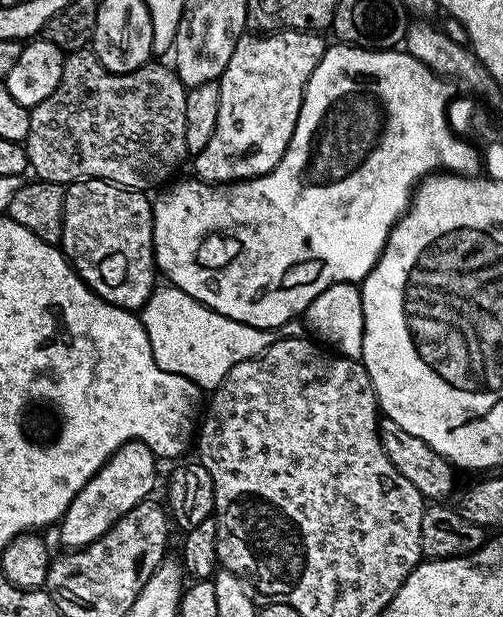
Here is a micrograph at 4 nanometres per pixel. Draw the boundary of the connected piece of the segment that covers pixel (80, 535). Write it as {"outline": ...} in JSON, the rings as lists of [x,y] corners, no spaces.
{"outline":[[[128,442],[119,447],[112,456],[83,484],[83,488],[71,500],[65,515],[61,517],[59,529],[61,529],[62,547],[70,551],[80,550],[83,546],[89,546],[95,540],[99,540],[114,524],[135,504],[146,501],[157,482],[157,455],[147,448],[142,442]]]}

